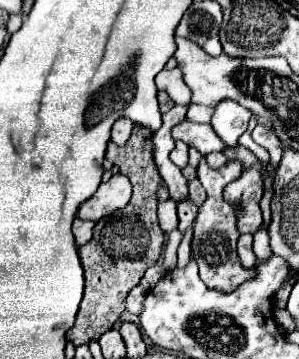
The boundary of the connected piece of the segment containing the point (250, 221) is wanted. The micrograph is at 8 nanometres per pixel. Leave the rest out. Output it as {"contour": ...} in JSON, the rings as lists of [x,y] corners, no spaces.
{"contour":[[[237,145],[221,153],[209,153],[205,161],[209,167],[221,167],[227,161],[243,163],[241,177],[237,177],[225,187],[223,199],[237,209],[239,233],[255,233],[261,225],[259,201],[263,197],[263,185],[261,185],[261,175],[259,175],[259,165],[257,165],[255,155],[247,147]]]}

